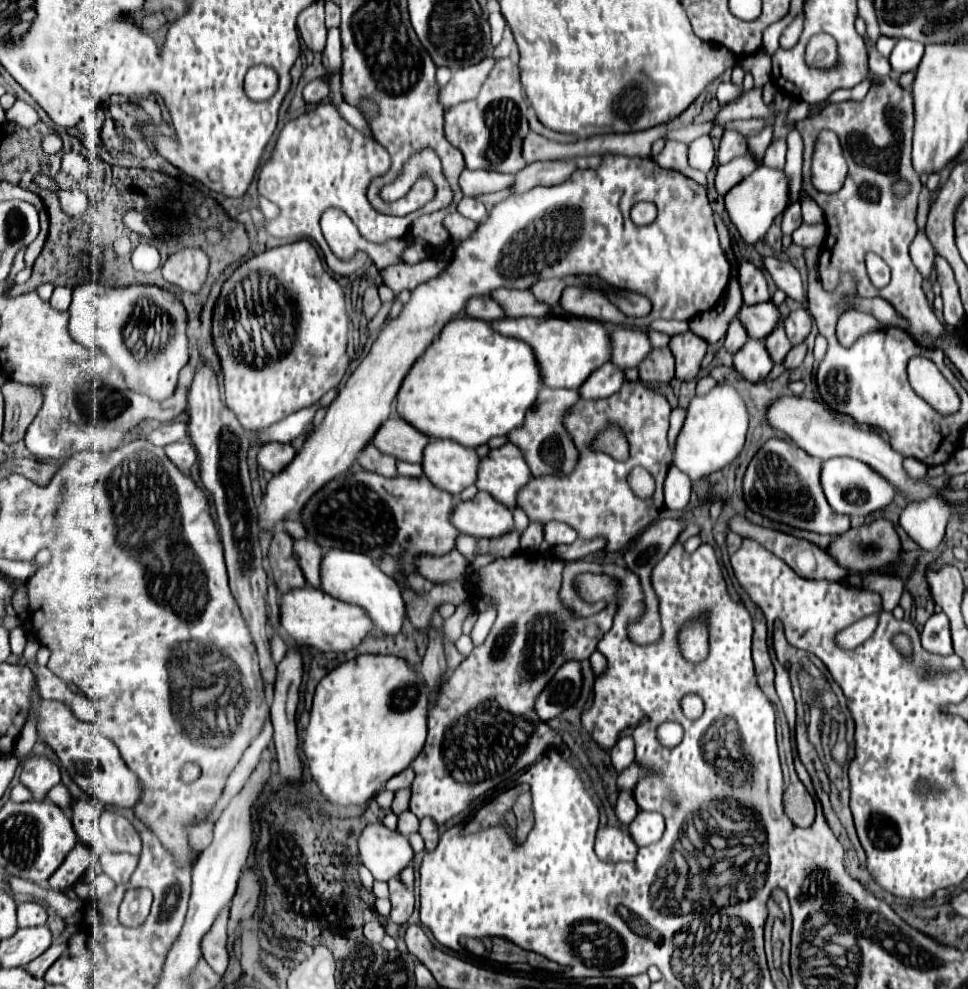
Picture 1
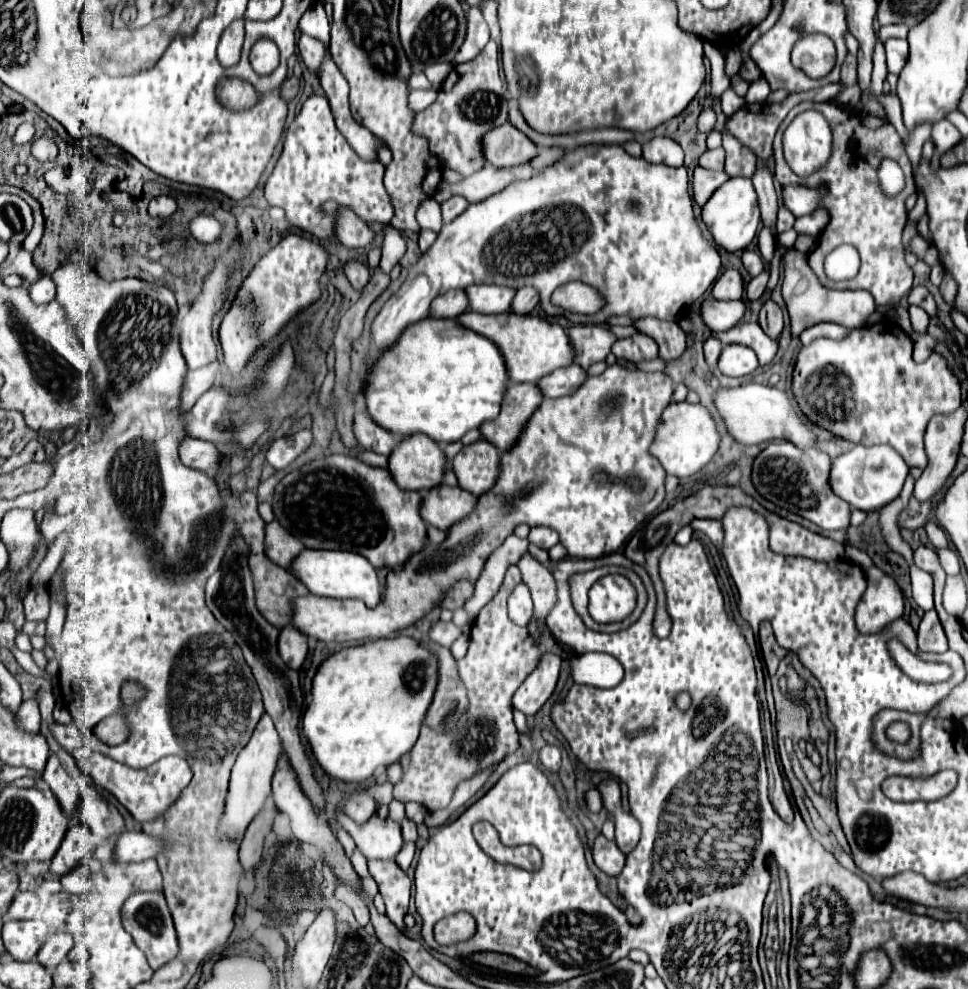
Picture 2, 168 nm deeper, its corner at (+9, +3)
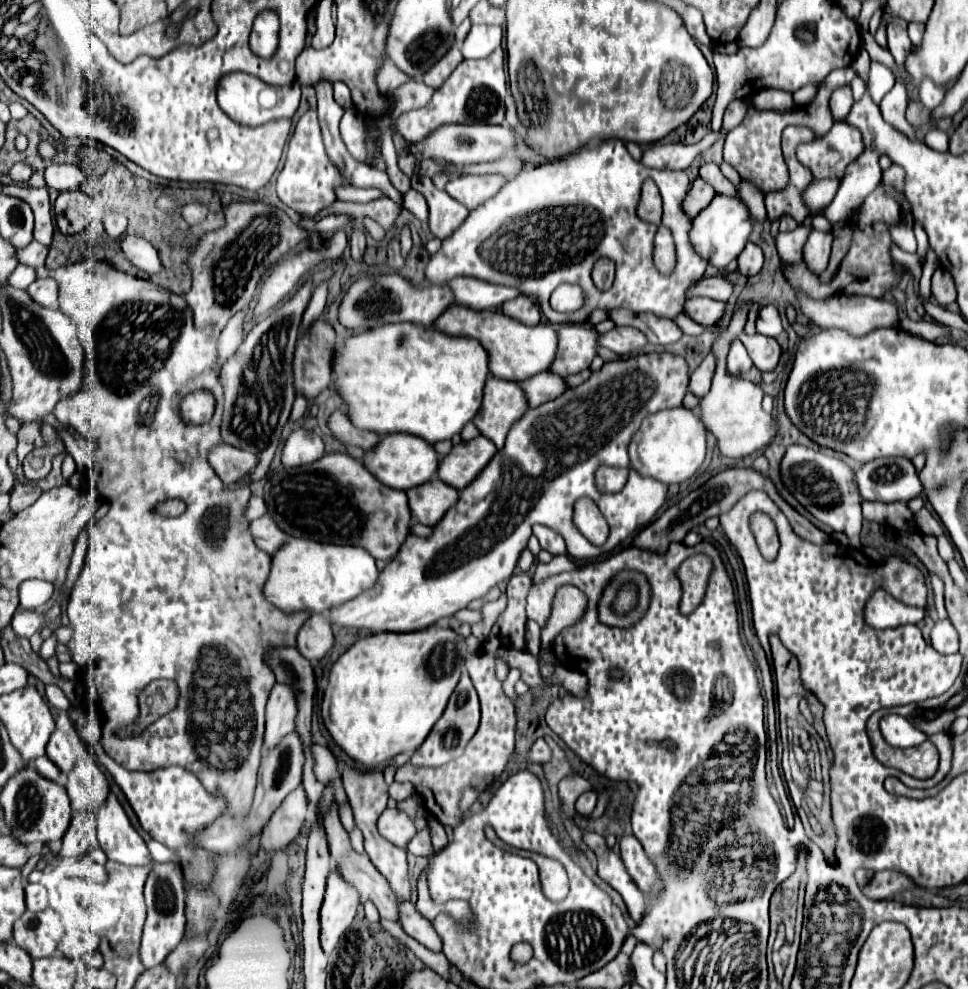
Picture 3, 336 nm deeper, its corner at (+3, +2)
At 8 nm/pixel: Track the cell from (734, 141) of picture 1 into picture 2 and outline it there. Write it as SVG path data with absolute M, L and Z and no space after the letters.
M708 149L702 157L700 157L700 165L704 169L724 169L724 149Z

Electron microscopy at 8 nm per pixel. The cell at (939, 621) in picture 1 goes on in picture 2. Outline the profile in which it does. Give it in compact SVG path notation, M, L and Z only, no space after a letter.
M934 609L926 611L918 627L918 649L928 653L944 653L948 649L944 629Z

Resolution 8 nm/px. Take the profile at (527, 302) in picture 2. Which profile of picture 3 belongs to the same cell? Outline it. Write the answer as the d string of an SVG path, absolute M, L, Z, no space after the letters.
M520 294L514 300L508 300L502 304L502 312L514 320L520 320L522 324L528 326L536 326L540 324L540 308L536 306L536 302L524 294Z

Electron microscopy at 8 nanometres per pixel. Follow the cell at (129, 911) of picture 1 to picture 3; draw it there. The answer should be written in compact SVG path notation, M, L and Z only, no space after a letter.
M172 862L154 864L148 874L144 886L148 916L146 916L142 946L140 946L140 960L146 968L158 966L168 956L168 952L172 952L178 946L178 942L184 936L184 884L182 882L184 880L182 880L180 866Z

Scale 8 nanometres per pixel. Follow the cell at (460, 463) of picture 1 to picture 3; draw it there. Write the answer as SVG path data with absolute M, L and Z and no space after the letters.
M386 434L380 440L380 444L376 444L376 448L364 452L362 464L368 468L368 472L376 480L396 490L408 490L408 488L420 486L428 482L438 470L438 458L436 458L434 448L426 440L412 434Z

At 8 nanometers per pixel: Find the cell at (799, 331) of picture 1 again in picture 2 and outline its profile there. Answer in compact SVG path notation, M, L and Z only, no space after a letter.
M766 301L762 305L762 309L760 309L760 325L770 337L774 337L774 339L780 337L780 333L784 329L784 315L782 315L782 309L774 301Z

